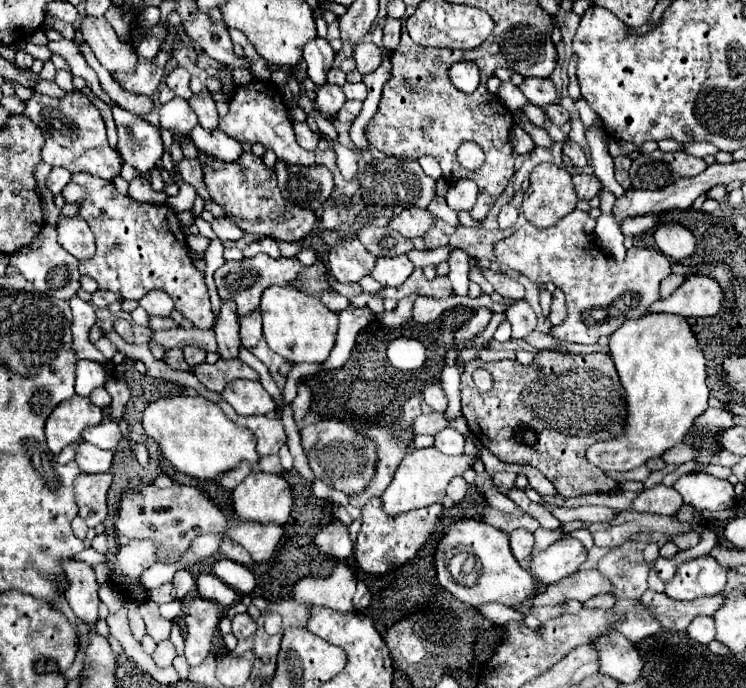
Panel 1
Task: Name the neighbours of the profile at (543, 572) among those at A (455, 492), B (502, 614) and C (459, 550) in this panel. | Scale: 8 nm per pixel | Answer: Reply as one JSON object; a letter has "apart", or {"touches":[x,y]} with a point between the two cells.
{"A":"apart","B":"apart","C":{"touches":[531,576]}}

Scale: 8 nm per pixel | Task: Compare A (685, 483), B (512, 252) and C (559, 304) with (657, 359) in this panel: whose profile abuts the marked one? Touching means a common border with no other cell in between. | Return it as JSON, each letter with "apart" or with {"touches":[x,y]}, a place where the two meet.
{"A":"apart","B":{"touches":[625,322]},"C":"apart"}

